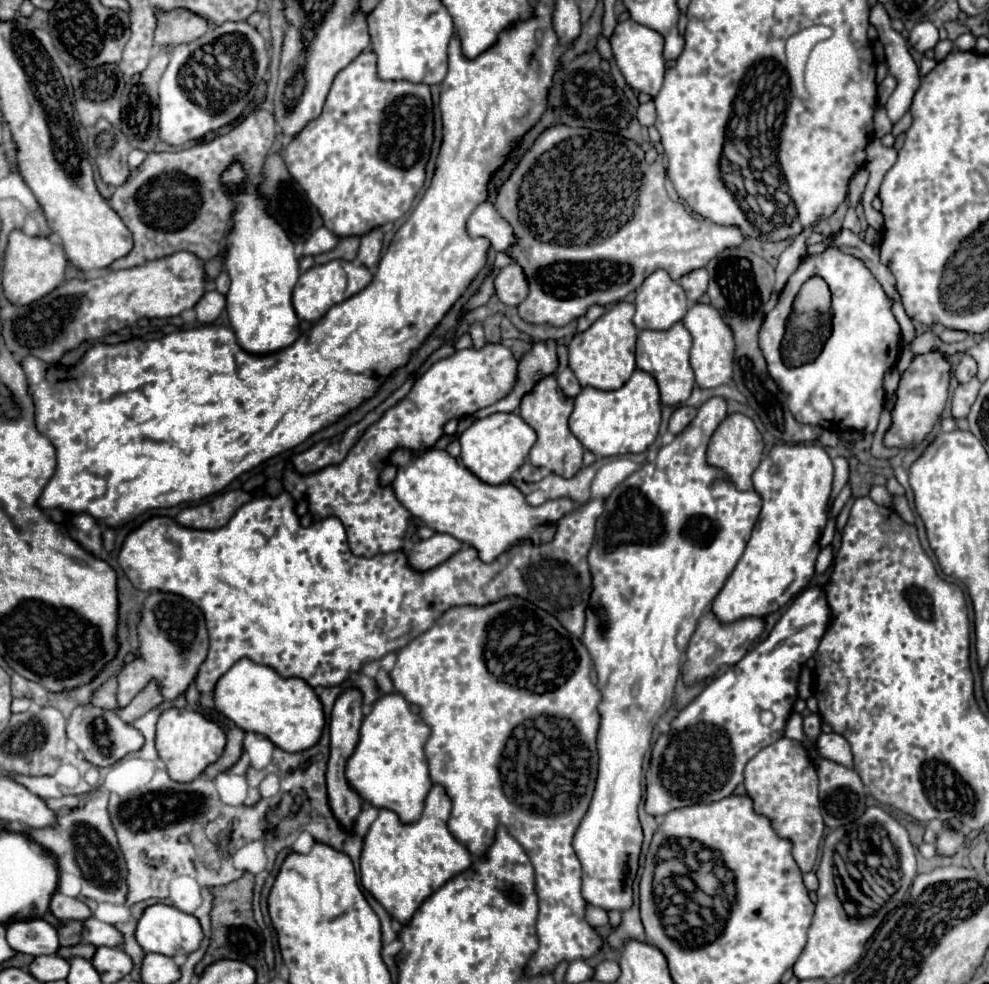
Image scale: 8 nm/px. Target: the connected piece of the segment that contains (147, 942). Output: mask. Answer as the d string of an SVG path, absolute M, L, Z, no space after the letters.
M155 904L155 906L149 906L143 914L143 918L139 920L135 938L145 952L157 952L163 956L177 956L177 954L187 956L199 948L199 944L203 940L203 930L201 930L199 920L193 914L181 912L167 904Z

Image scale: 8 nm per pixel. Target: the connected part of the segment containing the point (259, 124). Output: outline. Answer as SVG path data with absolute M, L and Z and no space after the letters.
M255 110L211 142L181 152L151 152L111 196L111 206L133 232L135 240L131 254L113 262L111 270L133 268L179 250L189 250L201 260L215 258L221 250L221 240L231 228L235 208L239 206L233 200L233 192L221 182L221 174L231 164L239 162L247 174L247 184L253 184L261 176L261 166L275 134L273 114Z

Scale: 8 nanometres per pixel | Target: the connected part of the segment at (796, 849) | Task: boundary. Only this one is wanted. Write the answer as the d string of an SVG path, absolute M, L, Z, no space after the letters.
M781 738L751 758L745 766L745 792L753 800L755 812L769 818L777 836L793 844L791 854L801 872L811 872L817 860L825 824L817 798L817 770L801 742Z

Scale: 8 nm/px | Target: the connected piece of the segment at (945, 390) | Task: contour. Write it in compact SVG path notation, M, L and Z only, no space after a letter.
M929 352L917 356L909 370L901 374L901 382L897 388L897 404L891 412L893 426L885 434L885 446L913 446L931 432L931 428L939 422L949 396L949 368L951 364L941 354Z

